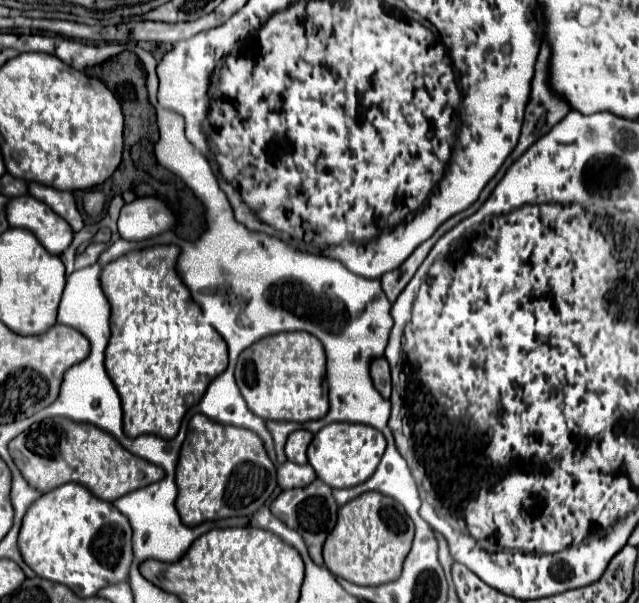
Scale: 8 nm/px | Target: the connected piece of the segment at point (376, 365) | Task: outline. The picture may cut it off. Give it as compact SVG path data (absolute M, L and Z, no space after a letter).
M383 356L373 360L373 364L371 364L371 380L373 380L377 392L385 400L389 400L389 396L391 396L391 376L389 376L389 362Z

